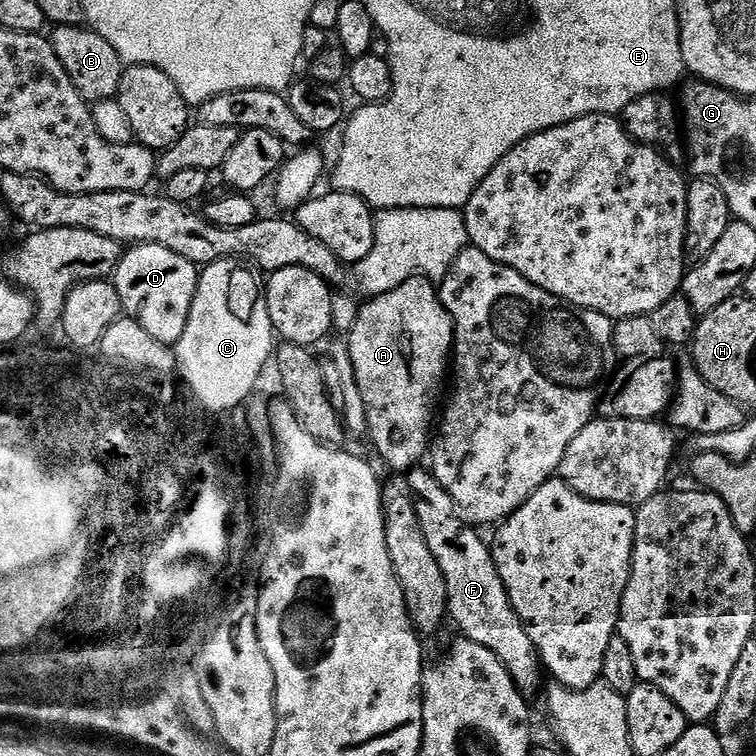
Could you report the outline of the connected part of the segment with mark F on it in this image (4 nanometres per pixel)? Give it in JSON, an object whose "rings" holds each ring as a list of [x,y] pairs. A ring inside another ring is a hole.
{"rings":[[[417,466],[407,473],[408,485],[412,491],[412,497],[416,500],[418,510],[418,522],[422,522],[422,534],[426,534],[426,546],[434,554],[434,559],[442,569],[442,578],[446,578],[448,587],[448,616],[460,627],[459,635],[470,642],[478,642],[478,646],[486,646],[490,654],[502,662],[509,671],[510,678],[517,684],[517,689],[524,697],[532,698],[540,688],[540,679],[546,676],[542,667],[540,655],[536,653],[534,642],[530,642],[530,634],[524,628],[520,615],[514,610],[510,598],[506,594],[506,586],[496,569],[496,563],[492,557],[491,547],[479,536],[477,529],[466,526],[466,521],[460,515],[456,503],[446,494],[446,490],[436,479],[427,467]]]}

